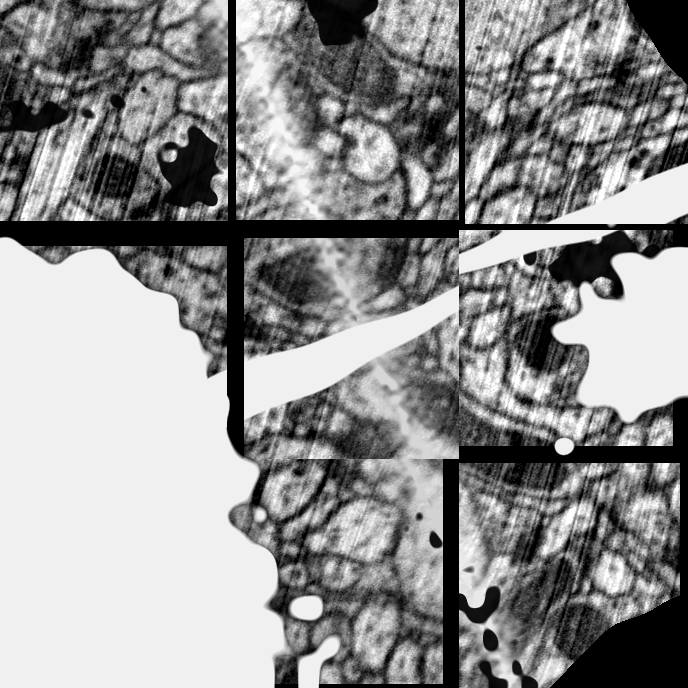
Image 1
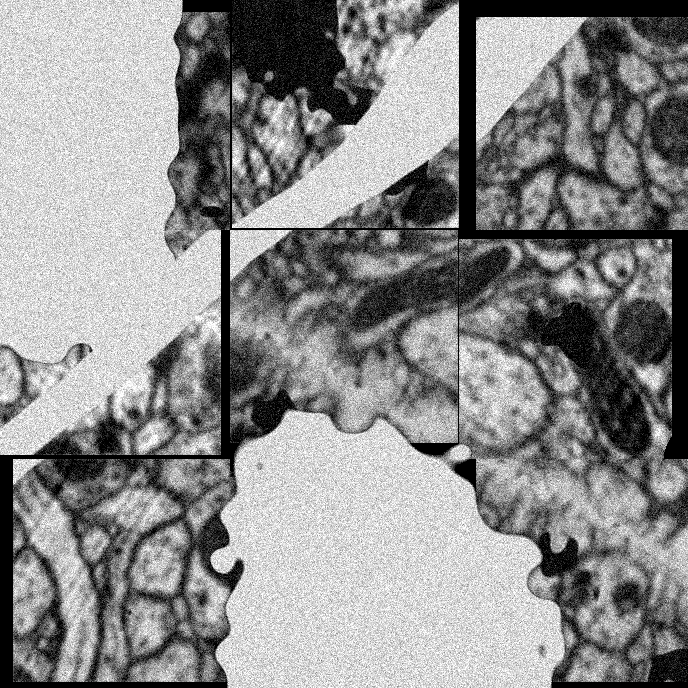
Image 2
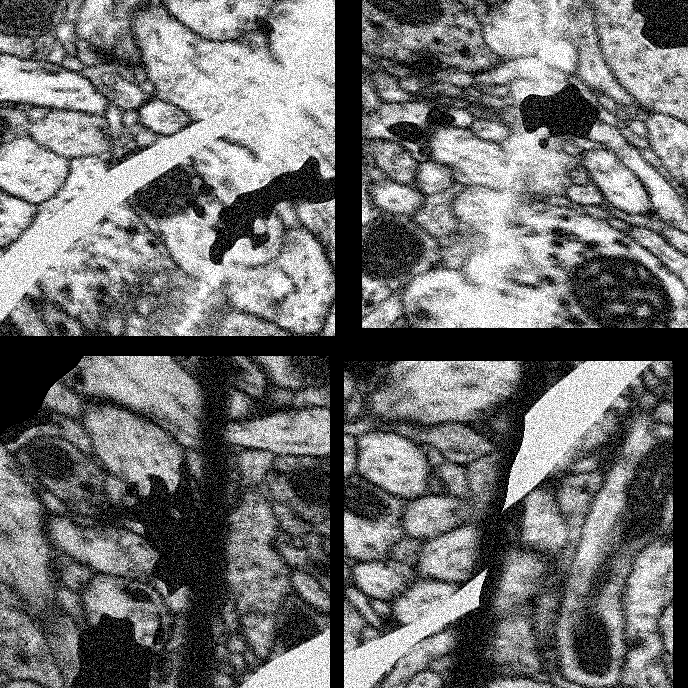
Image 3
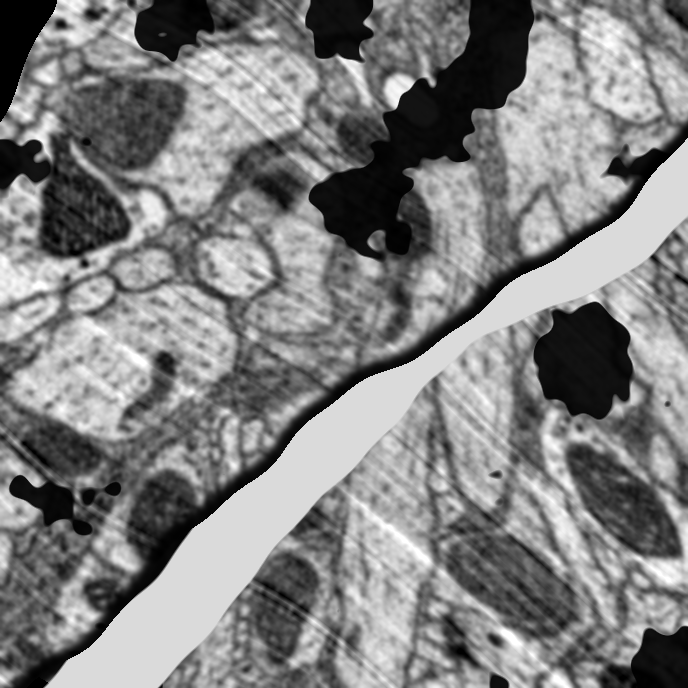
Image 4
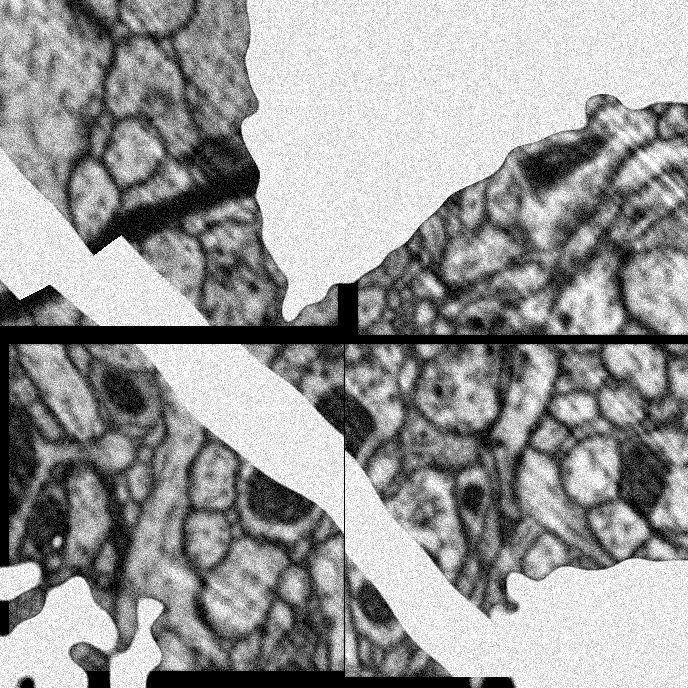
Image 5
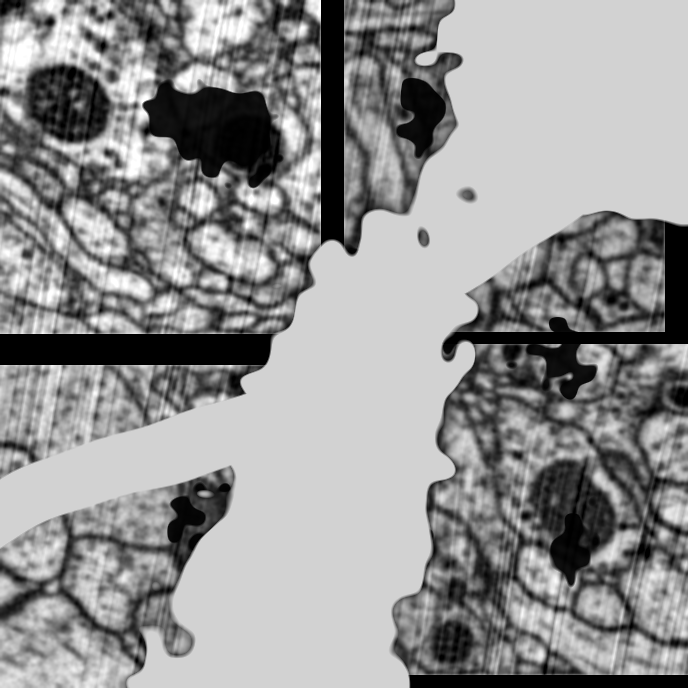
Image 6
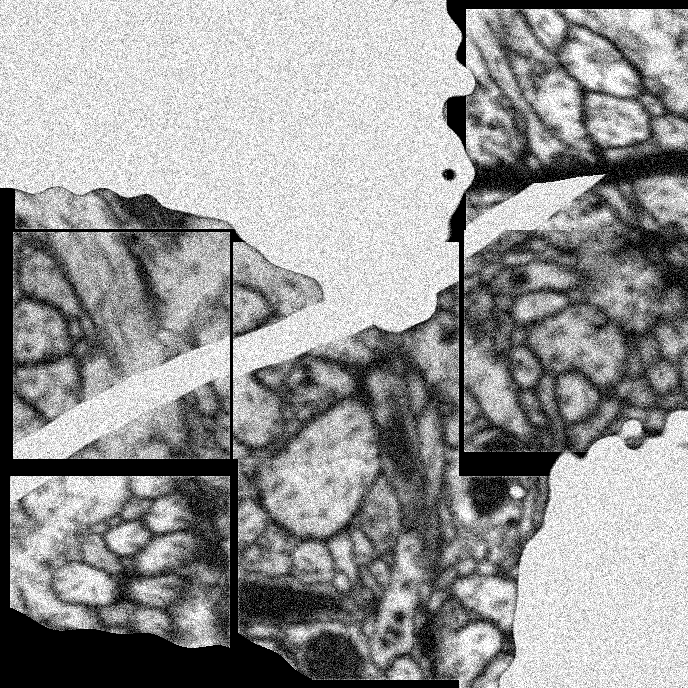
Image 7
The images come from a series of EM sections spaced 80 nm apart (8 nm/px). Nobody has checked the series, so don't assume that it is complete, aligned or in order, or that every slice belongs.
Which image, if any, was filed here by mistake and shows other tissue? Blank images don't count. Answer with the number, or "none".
4

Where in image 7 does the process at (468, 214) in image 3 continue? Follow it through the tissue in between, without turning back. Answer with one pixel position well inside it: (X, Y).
(574, 398)

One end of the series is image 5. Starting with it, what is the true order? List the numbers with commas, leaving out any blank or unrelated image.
5, 6, 3, 1, 2, 7

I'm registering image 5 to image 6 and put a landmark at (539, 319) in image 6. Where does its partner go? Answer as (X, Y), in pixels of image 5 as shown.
(508, 379)

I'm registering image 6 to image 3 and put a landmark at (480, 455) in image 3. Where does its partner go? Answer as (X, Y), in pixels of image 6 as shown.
(594, 298)

